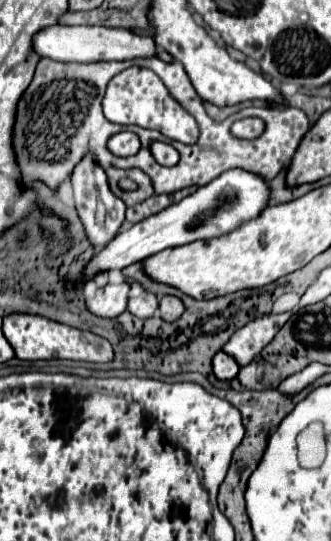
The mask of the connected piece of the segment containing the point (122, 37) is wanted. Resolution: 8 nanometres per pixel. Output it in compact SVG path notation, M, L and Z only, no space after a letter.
M53 26L35 34L33 50L59 62L101 62L101 60L131 60L155 56L155 42L149 36L139 36L123 28L103 26Z

